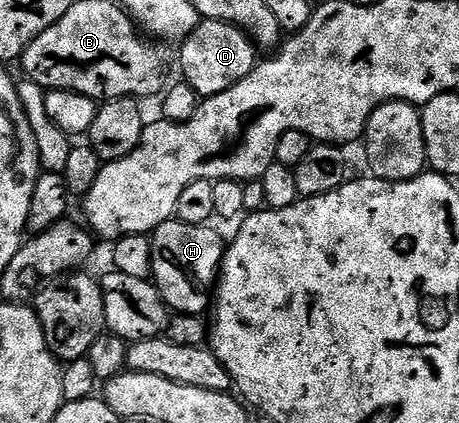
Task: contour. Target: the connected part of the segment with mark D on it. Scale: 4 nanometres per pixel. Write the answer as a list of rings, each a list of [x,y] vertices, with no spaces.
[[[200,19],[199,24],[182,41],[179,52],[179,68],[183,71],[182,79],[201,98],[216,96],[229,90],[241,78],[250,76],[257,63],[257,49],[250,36],[234,24],[220,20]]]

